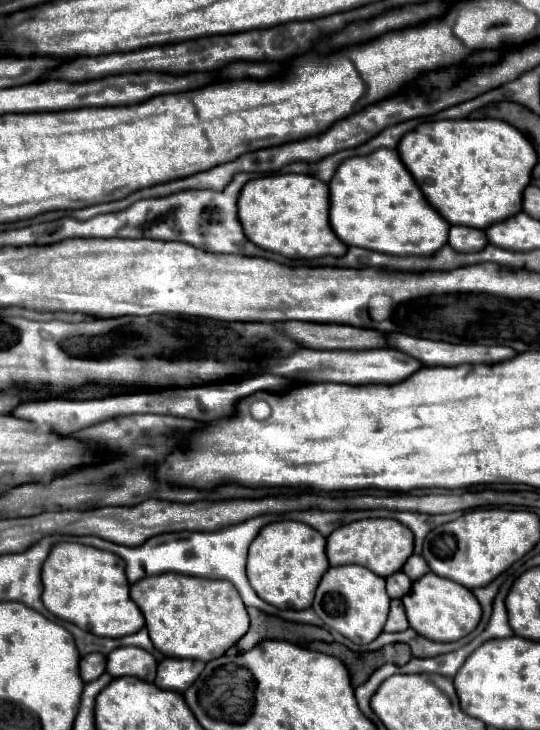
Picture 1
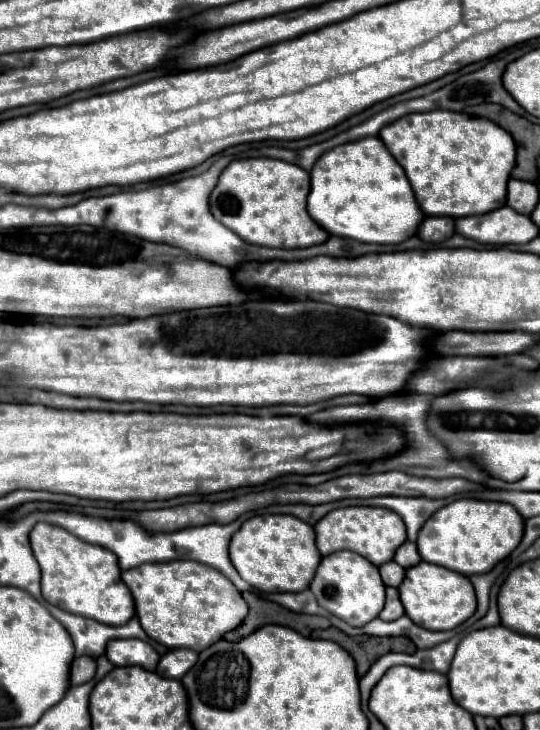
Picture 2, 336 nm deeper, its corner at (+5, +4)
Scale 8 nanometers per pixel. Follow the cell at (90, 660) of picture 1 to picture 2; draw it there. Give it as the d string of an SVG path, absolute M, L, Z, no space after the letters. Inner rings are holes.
M76 657L70 667L70 685L82 685L90 681L96 673L96 659L94 657Z

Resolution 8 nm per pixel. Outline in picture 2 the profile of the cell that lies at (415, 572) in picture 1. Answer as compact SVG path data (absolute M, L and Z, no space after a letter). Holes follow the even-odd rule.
M404 541L404 543L396 549L394 561L400 563L404 569L406 569L406 567L414 567L414 565L418 565L418 563L422 561L422 557L420 557L420 553L418 553L418 549L416 549L416 543L412 543L412 541Z

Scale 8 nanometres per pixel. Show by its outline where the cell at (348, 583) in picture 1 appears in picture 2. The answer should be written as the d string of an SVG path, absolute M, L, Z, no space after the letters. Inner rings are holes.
M336 551L328 557L324 557L318 565L318 571L310 583L312 593L316 595L318 603L328 609L332 615L344 619L352 627L362 627L374 617L384 607L384 583L380 579L378 567L374 567L368 559L362 555L356 555L352 551Z

